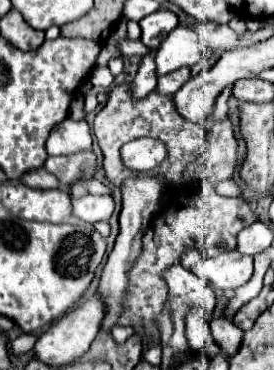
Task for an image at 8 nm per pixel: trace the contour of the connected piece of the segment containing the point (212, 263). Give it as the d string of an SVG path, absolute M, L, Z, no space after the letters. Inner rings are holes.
M226 251L202 261L204 277L218 289L236 289L252 277L252 257L238 251Z

